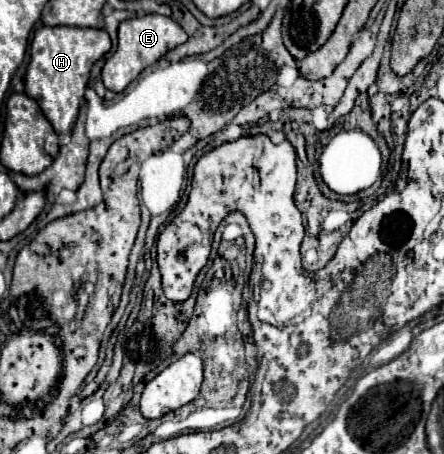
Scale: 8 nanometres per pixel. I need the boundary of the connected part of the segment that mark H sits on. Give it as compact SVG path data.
M41 26L31 42L31 62L25 74L25 94L37 100L47 120L57 134L69 134L83 94L89 82L93 64L111 50L111 40L105 30L99 28L75 28L75 26Z

